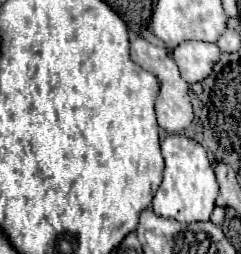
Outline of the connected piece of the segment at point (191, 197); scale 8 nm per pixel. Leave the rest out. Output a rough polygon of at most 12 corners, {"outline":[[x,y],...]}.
{"outline":[[184,134],[162,140],[158,216],[206,222],[218,182],[206,150]]}

